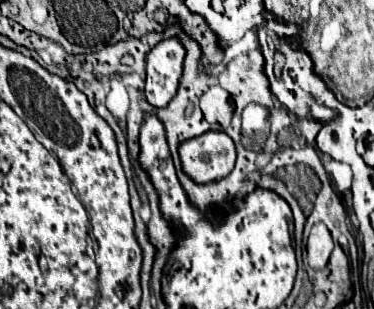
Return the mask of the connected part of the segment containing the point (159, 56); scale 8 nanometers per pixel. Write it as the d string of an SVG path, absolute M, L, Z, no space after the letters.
M165 39L155 45L146 62L145 97L155 108L163 108L179 87L185 49L177 39Z

